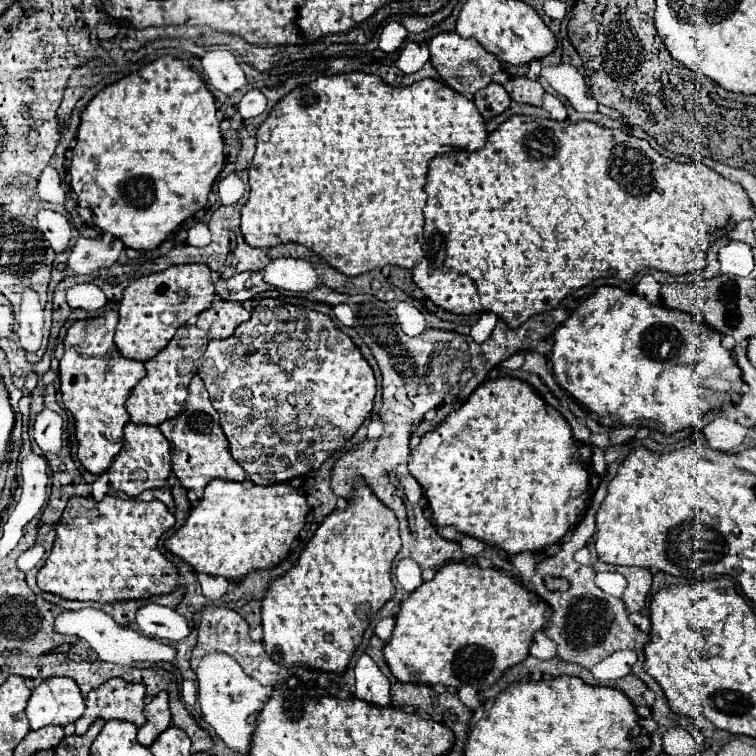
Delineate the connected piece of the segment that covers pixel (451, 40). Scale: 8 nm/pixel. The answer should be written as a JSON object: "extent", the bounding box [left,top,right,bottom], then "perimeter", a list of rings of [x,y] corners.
{"extent":[430,33,500,93],"perimeter":[[[440,33],[430,41],[430,63],[442,77],[442,81],[458,93],[476,93],[486,87],[496,71],[500,71],[500,61],[490,55],[478,41],[462,39],[458,33]]]}

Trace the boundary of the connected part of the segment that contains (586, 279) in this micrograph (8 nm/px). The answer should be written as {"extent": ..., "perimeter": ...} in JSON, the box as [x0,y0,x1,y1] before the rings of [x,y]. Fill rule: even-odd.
{"extent":[412,115,754,329],"perimeter":[[[512,115],[506,123],[502,123],[498,131],[490,133],[486,147],[482,151],[476,151],[476,153],[456,151],[450,155],[434,157],[428,169],[426,195],[428,195],[428,201],[424,207],[424,219],[426,219],[424,257],[412,269],[414,283],[424,291],[424,295],[434,305],[450,313],[470,315],[470,313],[492,311],[494,315],[504,319],[510,329],[520,327],[532,315],[556,309],[560,301],[568,297],[570,291],[586,287],[600,277],[616,277],[620,281],[632,281],[634,275],[638,275],[644,269],[658,269],[670,275],[696,273],[706,267],[706,253],[716,239],[720,239],[724,233],[734,229],[740,221],[754,219],[754,207],[750,207],[750,199],[746,199],[746,193],[742,191],[742,187],[738,187],[738,183],[730,183],[728,179],[722,179],[722,175],[718,175],[716,171],[710,171],[710,167],[702,163],[670,161],[662,157],[658,151],[654,151],[648,145],[648,141],[628,135],[620,129],[604,129],[602,125],[592,121],[568,123],[568,121],[552,121],[552,119],[530,119],[526,115]]]}

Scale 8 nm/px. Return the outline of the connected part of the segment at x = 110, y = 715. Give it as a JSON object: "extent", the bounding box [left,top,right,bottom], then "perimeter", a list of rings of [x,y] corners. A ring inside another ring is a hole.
{"extent":[74,679,146,735],"perimeter":[[[110,679],[88,693],[86,711],[74,723],[74,733],[84,735],[98,717],[102,717],[104,721],[128,721],[136,727],[142,727],[142,723],[146,723],[144,699],[144,685],[126,683],[122,679]]]}

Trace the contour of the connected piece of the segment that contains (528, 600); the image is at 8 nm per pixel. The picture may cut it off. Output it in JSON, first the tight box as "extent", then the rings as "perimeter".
{"extent":[384,563,548,691],"perimeter":[[[446,563],[438,573],[436,573],[436,577],[432,579],[432,581],[426,581],[426,583],[422,583],[422,587],[418,587],[414,593],[410,593],[410,597],[406,599],[406,601],[402,601],[402,605],[400,605],[400,611],[398,611],[398,615],[396,615],[396,629],[394,629],[394,635],[392,635],[392,641],[388,641],[386,643],[386,647],[384,647],[384,657],[386,657],[386,663],[388,663],[388,667],[390,667],[390,671],[392,671],[392,675],[398,679],[398,681],[402,681],[402,683],[418,683],[418,685],[436,685],[436,683],[440,683],[440,685],[446,685],[446,687],[456,687],[456,689],[460,689],[460,687],[464,687],[464,685],[470,685],[470,687],[474,687],[474,689],[478,689],[478,691],[486,691],[488,687],[492,687],[500,677],[502,677],[502,673],[508,669],[508,667],[512,667],[512,665],[518,665],[520,661],[524,661],[526,657],[528,657],[528,649],[530,649],[530,645],[532,645],[532,641],[534,641],[534,635],[536,635],[536,631],[540,631],[540,629],[544,629],[546,627],[546,617],[544,617],[544,613],[546,613],[546,609],[548,609],[548,603],[544,601],[544,599],[540,599],[536,593],[532,593],[532,591],[526,591],[518,581],[514,581],[512,577],[508,577],[506,573],[502,573],[502,571],[498,571],[498,569],[482,569],[482,567],[478,567],[478,565],[464,565],[464,563]]]}

